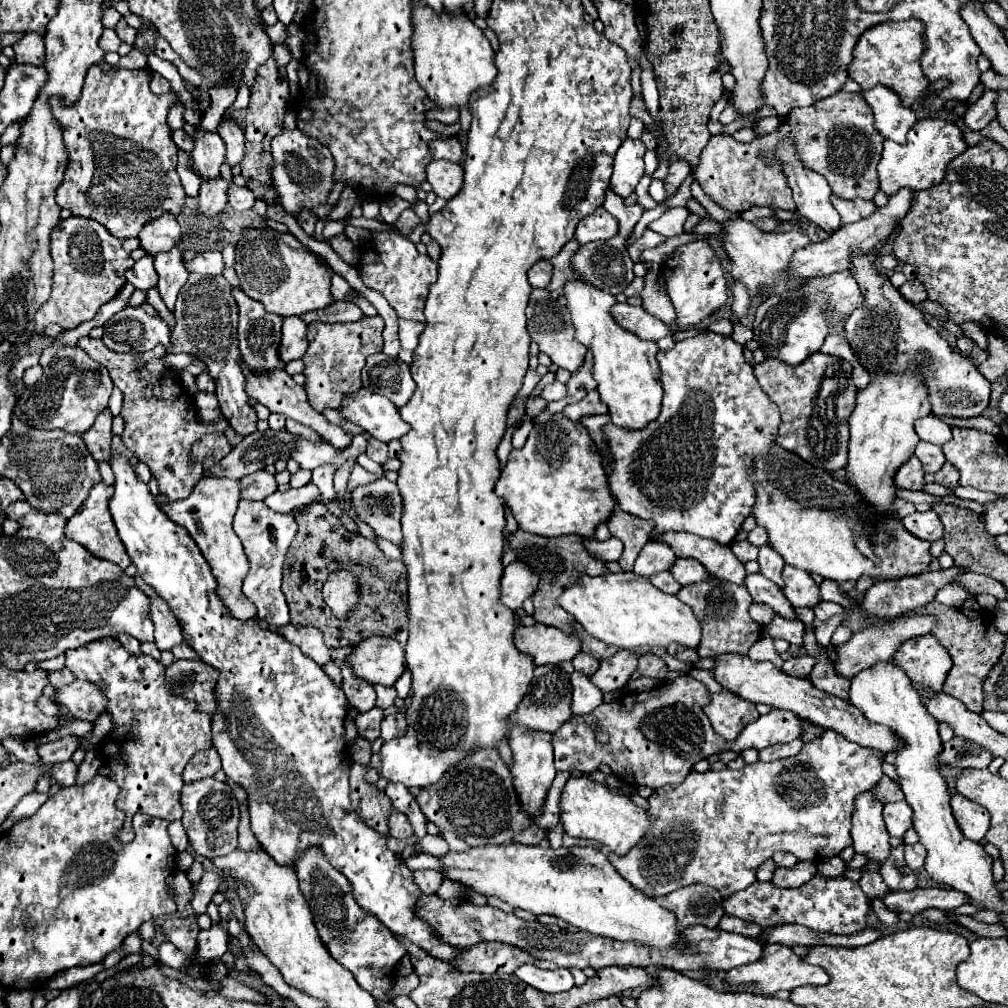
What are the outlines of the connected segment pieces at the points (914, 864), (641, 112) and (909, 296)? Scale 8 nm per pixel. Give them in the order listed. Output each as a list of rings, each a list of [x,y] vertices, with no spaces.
[[[915,843],[915,845],[905,845],[905,861],[911,869],[919,869],[925,865],[925,857],[927,857],[927,851],[921,843]]]
[[[642,95],[633,96],[630,104],[630,115],[633,117],[639,117],[645,125],[649,125],[649,127],[653,127],[653,119],[647,115],[647,111],[645,111],[645,103],[643,103]]]
[[[917,279],[907,281],[905,285],[901,285],[901,287],[899,287],[899,291],[901,291],[901,295],[903,295],[907,301],[911,301],[911,303],[915,303],[915,305],[927,299],[925,287],[923,287],[923,285],[921,285]]]

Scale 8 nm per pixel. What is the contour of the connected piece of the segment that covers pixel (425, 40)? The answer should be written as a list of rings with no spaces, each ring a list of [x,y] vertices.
[[[415,7],[415,75],[417,83],[425,89],[427,97],[435,103],[435,109],[463,109],[473,93],[491,87],[497,77],[495,51],[487,37],[473,21],[457,11],[443,11],[437,15],[429,7]]]

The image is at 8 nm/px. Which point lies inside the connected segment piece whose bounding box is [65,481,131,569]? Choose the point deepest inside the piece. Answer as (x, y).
(92, 526)

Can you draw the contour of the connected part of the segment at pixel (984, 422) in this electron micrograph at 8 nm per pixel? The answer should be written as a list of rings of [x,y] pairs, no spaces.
[[[983,415],[971,417],[971,419],[955,419],[955,417],[943,417],[943,419],[945,419],[945,423],[949,427],[975,427],[975,429],[987,431],[987,433],[991,433],[993,436],[999,435],[1001,431],[999,425],[993,423],[989,417],[983,417]]]

